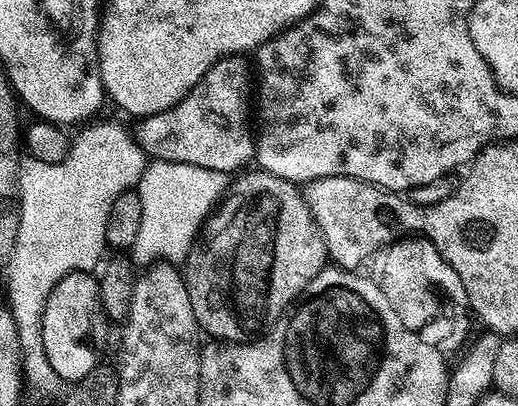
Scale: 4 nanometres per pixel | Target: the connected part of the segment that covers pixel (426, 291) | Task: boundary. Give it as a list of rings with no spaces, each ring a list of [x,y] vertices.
[[[406,237],[390,243],[375,252],[367,271],[373,283],[379,285],[384,297],[390,301],[395,313],[399,313],[401,320],[409,326],[409,331],[424,339],[431,348],[444,348],[445,338],[464,317],[469,298],[459,273],[455,273],[435,245],[424,237]]]

